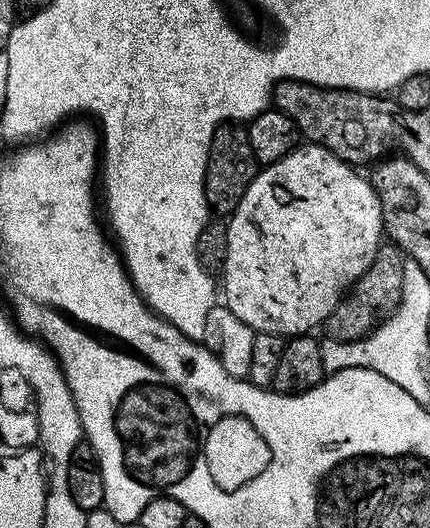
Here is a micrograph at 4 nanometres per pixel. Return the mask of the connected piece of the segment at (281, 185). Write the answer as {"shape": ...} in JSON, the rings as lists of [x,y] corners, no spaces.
{"shape":[[[300,145],[295,151],[291,151],[286,157],[282,157],[277,163],[269,163],[263,169],[257,170],[250,189],[238,201],[238,209],[234,209],[227,220],[228,236],[226,237],[226,261],[222,278],[222,303],[250,329],[257,333],[274,333],[285,337],[295,337],[315,332],[323,324],[324,319],[330,316],[331,311],[338,305],[342,298],[349,292],[349,288],[355,285],[360,277],[366,273],[379,251],[382,240],[385,238],[384,222],[382,221],[382,205],[376,196],[376,188],[367,178],[359,175],[357,168],[350,163],[344,163],[334,153],[330,153],[325,147],[315,145]]]}

